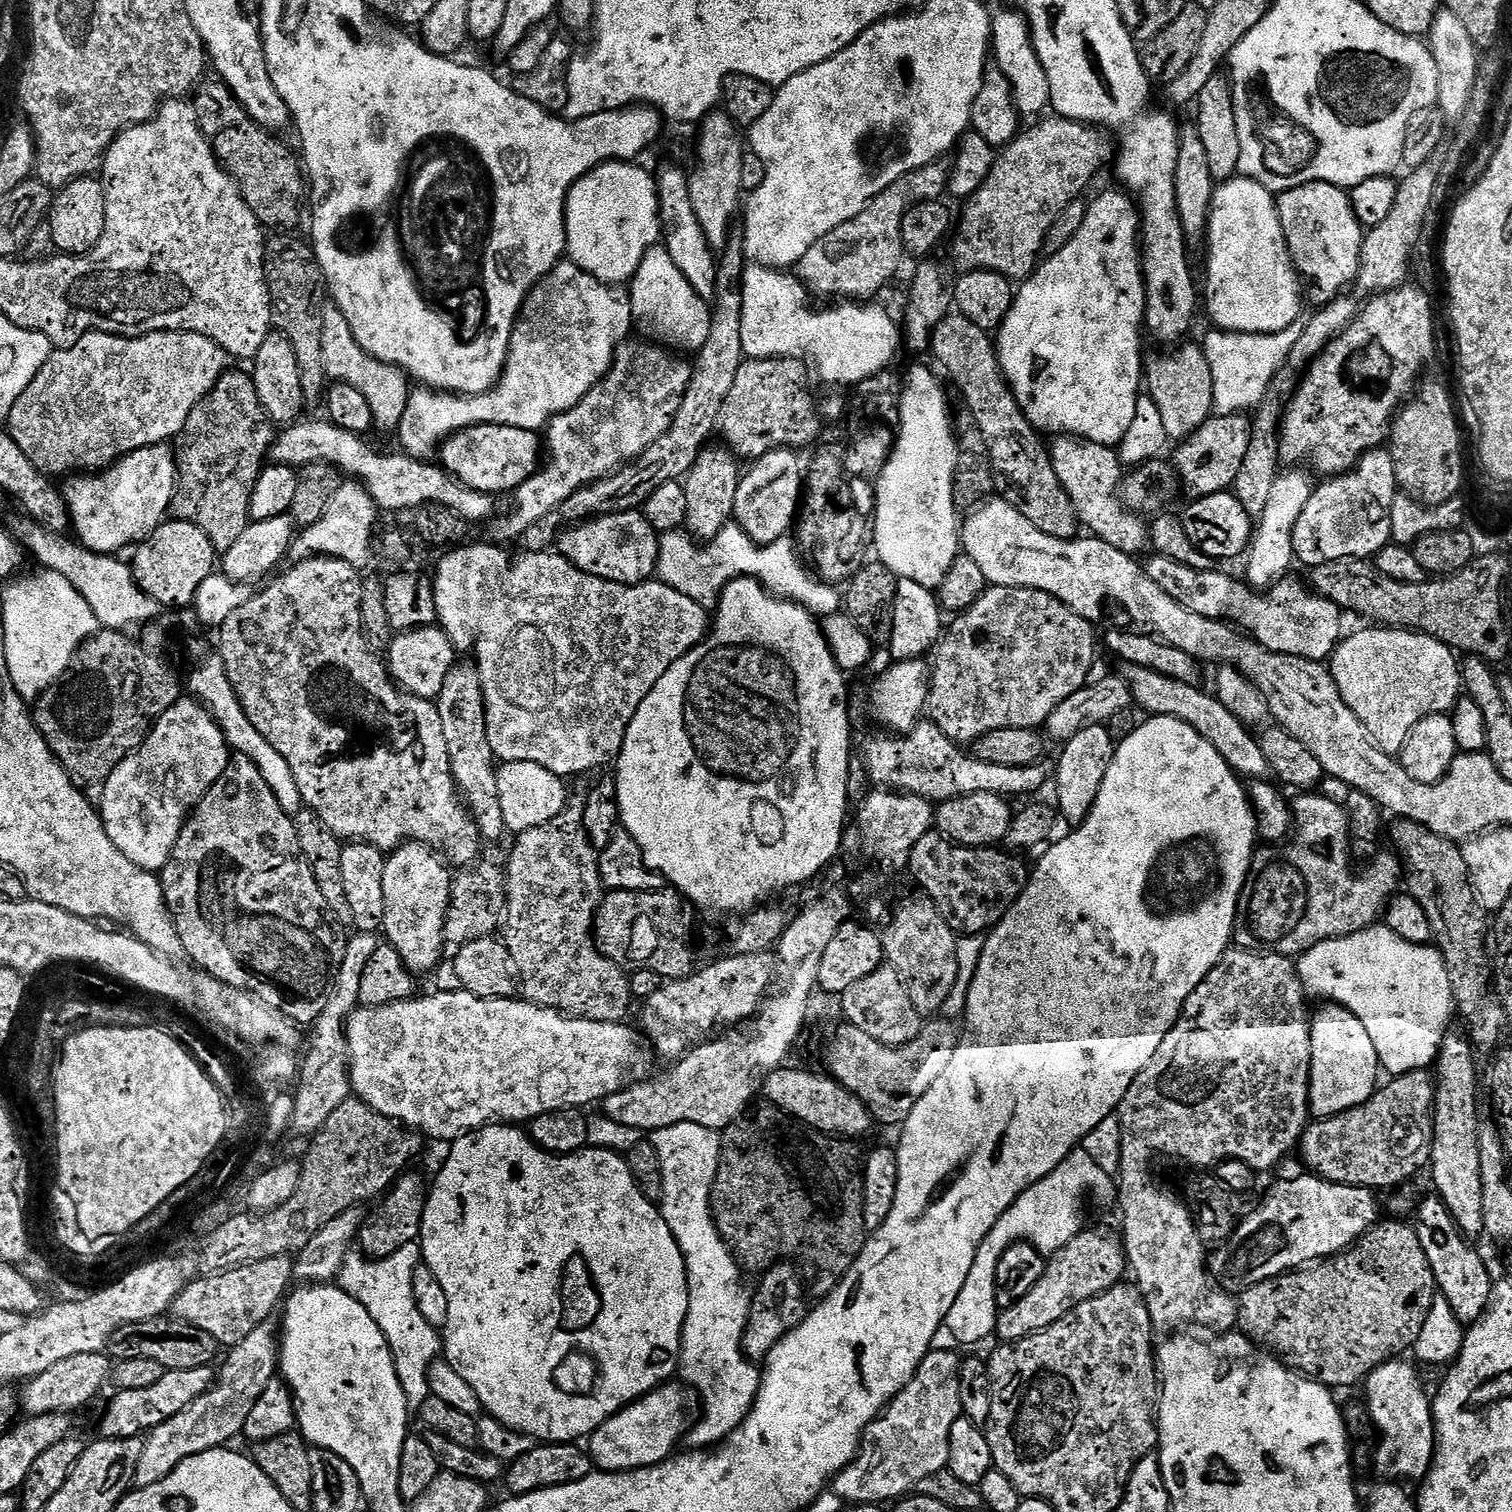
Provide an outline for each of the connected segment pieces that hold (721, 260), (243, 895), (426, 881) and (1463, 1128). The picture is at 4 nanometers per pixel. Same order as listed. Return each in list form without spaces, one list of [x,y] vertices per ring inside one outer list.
[[[733,230],[728,233],[728,244],[718,256],[716,299],[710,304],[710,335],[706,337],[706,346],[702,346],[700,351],[695,353],[692,377],[672,418],[672,425],[631,464],[624,465],[619,472],[613,472],[606,478],[579,488],[577,492],[570,494],[570,498],[566,498],[555,512],[534,522],[519,536],[518,544],[524,552],[549,551],[557,543],[562,526],[575,526],[585,520],[609,516],[615,512],[637,511],[648,501],[650,494],[658,490],[658,486],[671,480],[679,481],[687,476],[698,454],[709,443],[708,435],[714,432],[713,425],[717,423],[722,406],[726,402],[726,394],[730,394],[730,386],[734,386],[734,374],[738,374],[738,366],[746,358],[742,346],[744,307],[740,297],[745,267],[744,233]]]
[[[236,754],[231,757],[222,770],[222,778],[206,790],[206,794],[196,803],[195,808],[188,814],[188,820],[182,826],[178,834],[178,842],[172,851],[172,857],[166,862],[166,866],[160,869],[160,885],[166,906],[172,915],[174,926],[178,930],[178,938],[184,947],[184,956],[192,959],[207,975],[221,980],[231,988],[237,988],[240,992],[248,992],[251,996],[257,996],[263,1004],[271,1008],[279,1008],[282,1014],[289,1016],[293,1024],[297,1026],[311,1026],[315,1024],[318,1014],[326,1010],[326,1002],[330,998],[330,990],[334,990],[334,982],[338,974],[338,966],[342,966],[342,958],[346,954],[346,936],[343,936],[341,925],[332,915],[330,906],[326,906],[326,898],[322,898],[322,890],[318,890],[318,882],[312,873],[312,865],[306,862],[306,858],[300,855],[298,846],[298,834],[293,817],[288,816],[282,807],[278,806],[278,798],[274,798],[274,790],[262,778],[262,770],[250,758]]]
[[[419,842],[401,844],[385,859],[382,870],[382,894],[386,898],[386,914],[382,932],[383,935],[388,935],[385,936],[387,943],[392,944],[394,950],[398,950],[398,954],[402,954],[402,962],[413,974],[434,971],[444,956],[444,923],[452,897],[452,878],[453,873],[449,865],[429,845]]]
[[[1449,1034],[1440,1044],[1440,1055],[1434,1065],[1434,1083],[1436,1100],[1432,1103],[1432,1159],[1430,1173],[1432,1184],[1438,1193],[1440,1201],[1450,1210],[1450,1214],[1461,1234],[1467,1238],[1485,1235],[1484,1219],[1482,1218],[1482,1158],[1478,1158],[1478,1138],[1480,1137],[1481,1120],[1480,1106],[1476,1098],[1480,1094],[1476,1086],[1476,1060],[1474,1051],[1467,1035]]]

